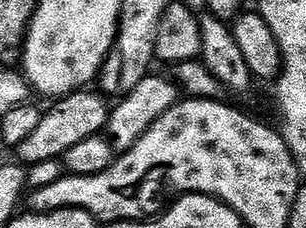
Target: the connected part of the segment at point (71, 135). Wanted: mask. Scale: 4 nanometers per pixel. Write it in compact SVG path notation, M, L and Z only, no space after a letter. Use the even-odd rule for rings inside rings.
M100 90L72 91L69 95L60 96L59 101L54 103L57 104L50 111L46 110L42 114L39 129L35 129L35 133L31 133L31 137L27 137L23 145L16 147L16 158L22 164L32 165L52 159L61 159L67 153L67 149L79 145L79 141L87 141L87 137L102 134L109 126L111 103L106 96L101 94Z

